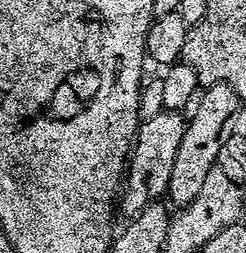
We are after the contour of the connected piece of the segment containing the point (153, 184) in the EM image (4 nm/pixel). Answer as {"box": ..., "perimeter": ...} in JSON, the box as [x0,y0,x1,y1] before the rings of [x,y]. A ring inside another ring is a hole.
{"box":[122,108,186,211],"perimeter":[[[161,108],[161,113],[152,113],[143,118],[136,129],[136,140],[122,185],[122,205],[131,211],[139,211],[153,199],[167,194],[170,171],[174,171],[174,155],[178,155],[178,143],[182,143],[186,117],[175,108]]]}

